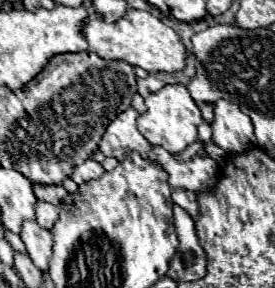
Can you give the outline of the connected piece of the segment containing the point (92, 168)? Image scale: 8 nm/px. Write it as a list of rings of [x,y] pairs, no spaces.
[[[87,159],[83,165],[75,167],[73,181],[75,181],[77,185],[81,185],[81,183],[85,183],[85,181],[99,179],[101,175],[103,175],[103,167],[101,167],[97,161],[93,161],[93,159]]]

